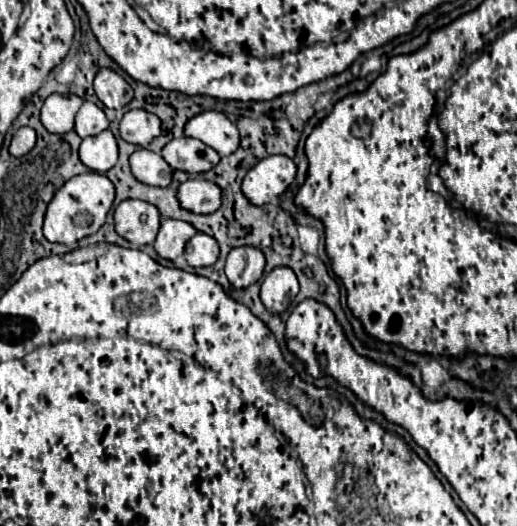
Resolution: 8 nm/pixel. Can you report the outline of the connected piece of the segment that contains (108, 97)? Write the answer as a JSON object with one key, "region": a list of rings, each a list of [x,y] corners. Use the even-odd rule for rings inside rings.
{"region":[[[101,69],[95,77],[95,95],[109,109],[123,109],[133,99],[133,89],[115,71]]]}

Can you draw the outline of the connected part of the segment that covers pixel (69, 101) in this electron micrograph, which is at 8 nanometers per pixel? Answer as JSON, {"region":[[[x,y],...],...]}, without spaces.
{"region":[[[49,95],[41,109],[41,123],[49,133],[63,135],[73,129],[73,119],[79,107],[83,105],[83,99],[77,95]]]}

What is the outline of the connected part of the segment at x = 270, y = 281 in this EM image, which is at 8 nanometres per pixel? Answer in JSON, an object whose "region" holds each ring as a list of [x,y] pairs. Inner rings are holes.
{"region":[[[275,267],[261,285],[261,301],[271,313],[287,311],[299,293],[299,283],[291,267]]]}

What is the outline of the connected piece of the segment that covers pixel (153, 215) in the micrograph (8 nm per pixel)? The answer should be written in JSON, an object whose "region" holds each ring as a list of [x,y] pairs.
{"region":[[[125,199],[115,207],[115,231],[135,245],[149,245],[155,241],[161,225],[157,207],[139,199]]]}

